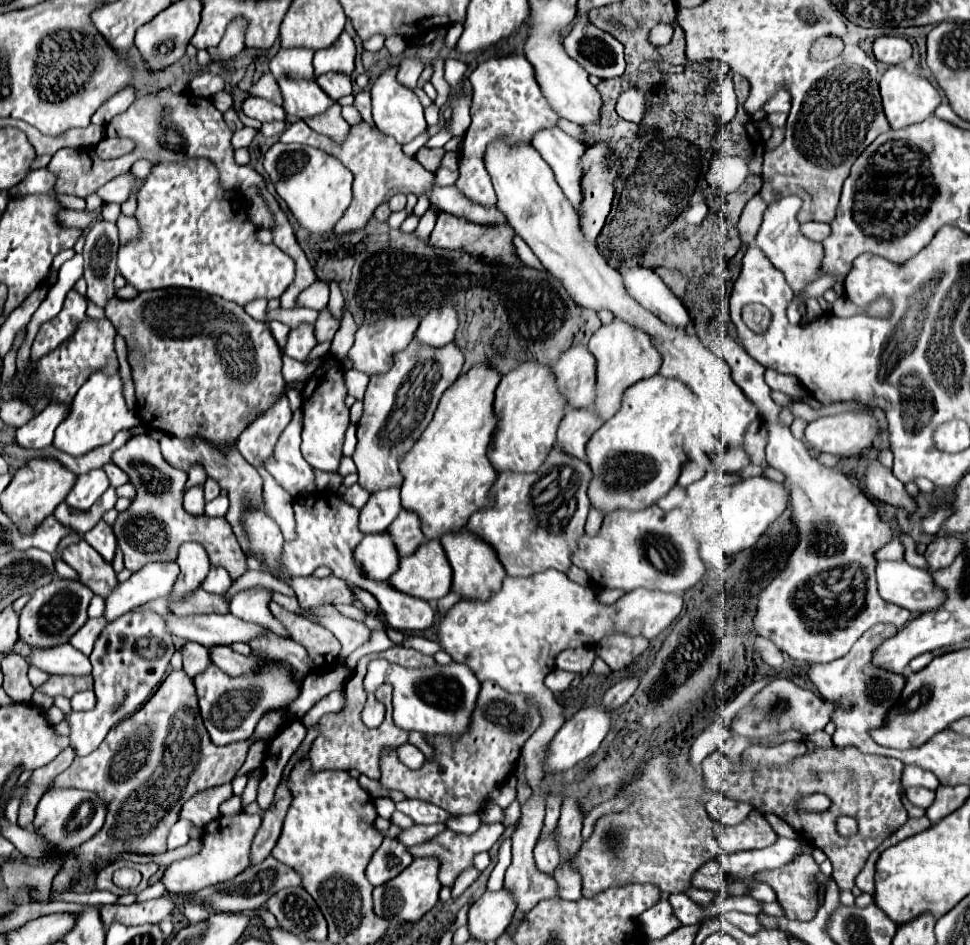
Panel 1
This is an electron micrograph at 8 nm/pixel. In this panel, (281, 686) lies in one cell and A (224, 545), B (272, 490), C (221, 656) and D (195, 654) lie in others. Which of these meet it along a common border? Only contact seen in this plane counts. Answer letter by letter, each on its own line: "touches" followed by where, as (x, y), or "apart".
A: apart
B: apart
C: touches (237, 675)
D: touches (202, 671)

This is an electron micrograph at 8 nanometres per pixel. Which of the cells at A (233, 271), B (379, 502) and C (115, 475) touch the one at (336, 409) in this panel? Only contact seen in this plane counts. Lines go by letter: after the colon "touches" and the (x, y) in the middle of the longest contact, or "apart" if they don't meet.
A: apart
B: apart
C: apart

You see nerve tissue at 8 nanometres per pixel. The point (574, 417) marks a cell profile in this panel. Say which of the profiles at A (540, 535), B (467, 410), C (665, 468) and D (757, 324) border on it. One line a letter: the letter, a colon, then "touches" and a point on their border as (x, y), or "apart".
A: touches (569, 455)
B: apart
C: touches (589, 438)
D: apart

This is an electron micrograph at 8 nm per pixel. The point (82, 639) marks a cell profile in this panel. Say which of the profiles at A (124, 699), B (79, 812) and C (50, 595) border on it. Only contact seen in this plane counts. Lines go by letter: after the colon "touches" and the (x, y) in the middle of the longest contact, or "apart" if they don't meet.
A: touches (96, 638)
B: apart
C: touches (77, 630)

